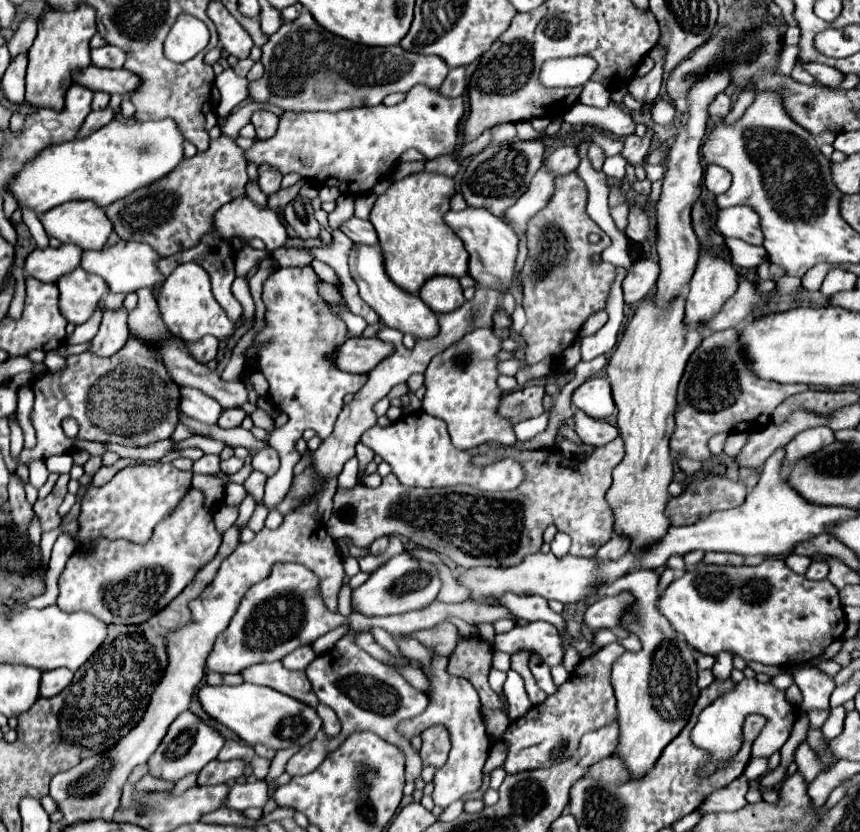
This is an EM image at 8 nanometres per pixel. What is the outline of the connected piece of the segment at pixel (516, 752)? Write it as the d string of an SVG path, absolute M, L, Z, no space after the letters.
M610 643L598 649L594 655L582 659L568 681L558 687L544 703L532 707L524 717L510 723L504 741L508 743L508 759L504 763L506 773L520 773L532 769L548 769L566 761L576 753L580 737L588 731L596 731L616 719L616 697L610 685L610 671L616 657L624 653L620 643Z

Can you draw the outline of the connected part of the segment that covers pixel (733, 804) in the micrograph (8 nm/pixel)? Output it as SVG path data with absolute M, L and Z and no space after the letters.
M742 775L740 779L732 781L732 785L728 785L726 789L720 789L720 791L714 791L712 795L708 795L704 799L704 803L698 807L698 811L702 815L706 815L706 813L714 813L714 811L742 809L748 803L746 791L748 791L748 779Z

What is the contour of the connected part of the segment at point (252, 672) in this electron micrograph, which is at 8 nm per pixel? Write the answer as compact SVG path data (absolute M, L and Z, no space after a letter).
M280 661L252 665L252 667L244 669L242 677L248 683L272 687L272 689L286 693L286 695L290 695L302 703L308 703L312 707L318 705L318 697L316 697L316 693L312 693L312 685L306 677L306 671L284 669L284 665Z

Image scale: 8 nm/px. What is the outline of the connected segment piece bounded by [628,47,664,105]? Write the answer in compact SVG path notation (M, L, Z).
M654 47L650 51L650 57L656 61L654 69L646 77L632 79L628 83L630 95L636 101L640 101L642 105L652 105L658 99L658 93L660 93L660 87L662 87L662 75L664 75L664 71L662 71L662 57L664 57L664 49Z

